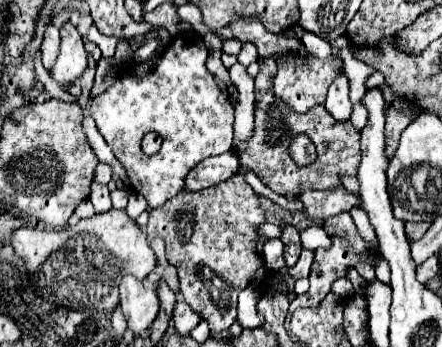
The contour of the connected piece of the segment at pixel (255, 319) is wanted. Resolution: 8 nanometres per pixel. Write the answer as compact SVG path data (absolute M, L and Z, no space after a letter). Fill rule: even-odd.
M255 281L253 285L249 285L247 289L241 291L239 295L239 305L237 305L237 321L241 323L241 327L261 327L261 315L257 313L257 301L261 299L261 281Z

